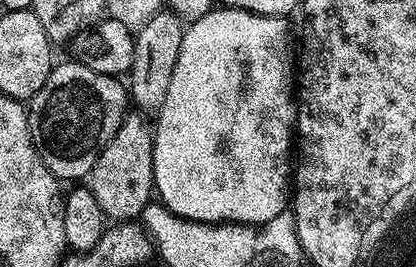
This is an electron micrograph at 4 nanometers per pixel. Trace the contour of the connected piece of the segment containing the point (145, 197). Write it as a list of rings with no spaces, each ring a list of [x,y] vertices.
[[[125,114],[122,125],[118,129],[118,133],[114,133],[114,137],[102,149],[102,153],[98,157],[98,161],[92,166],[92,174],[87,176],[86,186],[94,193],[94,197],[98,201],[98,205],[102,205],[105,216],[112,221],[136,221],[144,211],[146,204],[150,202],[154,195],[154,153],[152,152],[152,137],[154,127],[151,122],[148,123],[143,114],[132,115]]]

